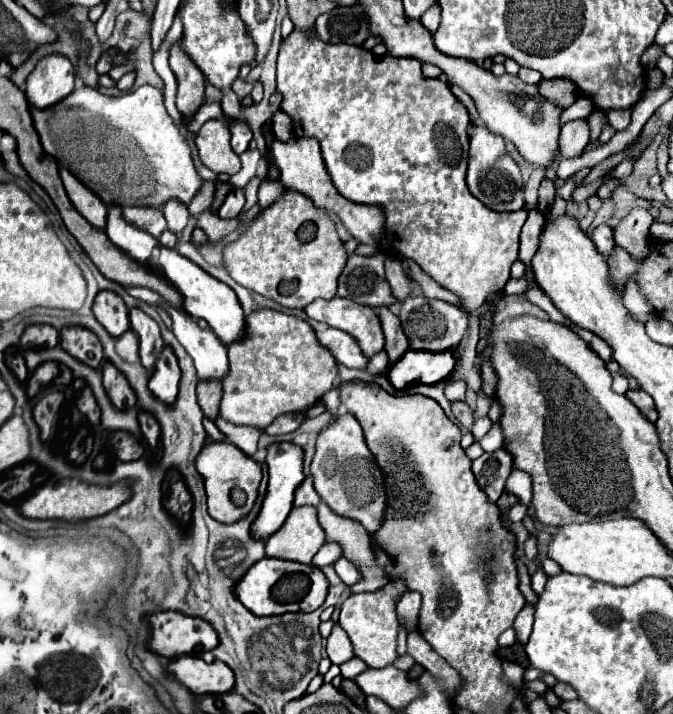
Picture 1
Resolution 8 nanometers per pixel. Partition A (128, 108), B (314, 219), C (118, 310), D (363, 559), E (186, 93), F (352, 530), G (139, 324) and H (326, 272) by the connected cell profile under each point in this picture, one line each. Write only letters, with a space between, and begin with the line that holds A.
A
B H
C
D F
E
G

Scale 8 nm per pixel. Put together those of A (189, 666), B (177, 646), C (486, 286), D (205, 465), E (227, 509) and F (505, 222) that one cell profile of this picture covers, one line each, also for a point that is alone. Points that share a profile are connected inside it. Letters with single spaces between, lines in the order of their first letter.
A
B
C F
D E

